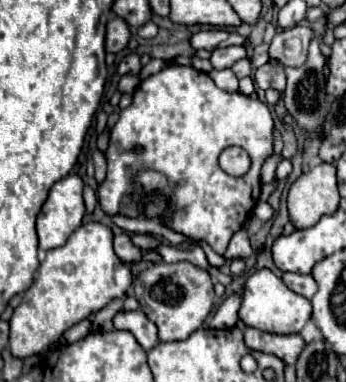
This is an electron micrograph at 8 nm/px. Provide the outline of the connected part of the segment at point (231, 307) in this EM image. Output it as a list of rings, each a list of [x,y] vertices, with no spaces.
[[[233,293],[229,299],[223,301],[219,311],[211,319],[211,329],[229,329],[237,323],[237,311],[239,311],[239,293]]]

